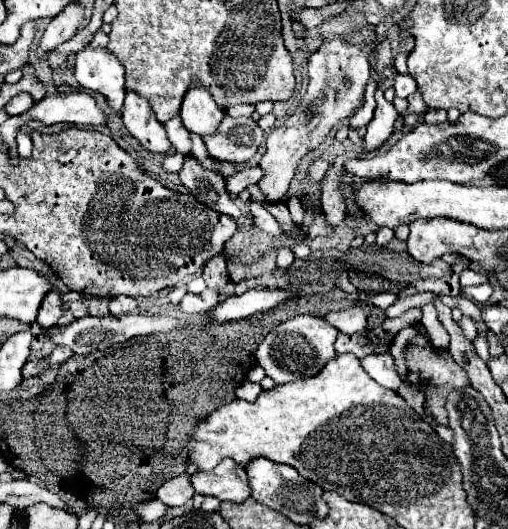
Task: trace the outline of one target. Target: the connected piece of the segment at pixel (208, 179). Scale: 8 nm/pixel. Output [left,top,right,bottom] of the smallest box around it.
[181,157,241,221]

